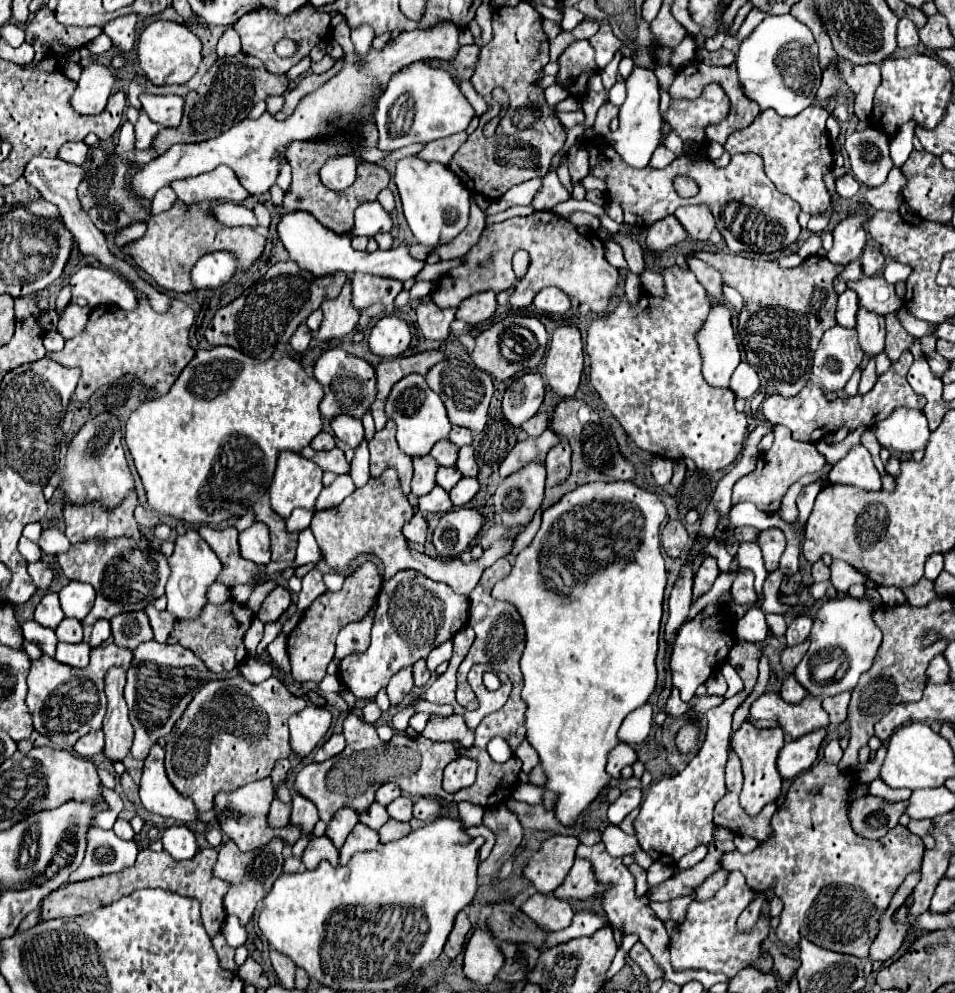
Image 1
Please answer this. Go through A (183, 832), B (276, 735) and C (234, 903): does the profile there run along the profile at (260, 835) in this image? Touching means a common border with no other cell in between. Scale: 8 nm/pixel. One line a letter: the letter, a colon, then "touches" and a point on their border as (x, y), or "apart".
A: apart
B: touches (236, 789)
C: touches (255, 847)

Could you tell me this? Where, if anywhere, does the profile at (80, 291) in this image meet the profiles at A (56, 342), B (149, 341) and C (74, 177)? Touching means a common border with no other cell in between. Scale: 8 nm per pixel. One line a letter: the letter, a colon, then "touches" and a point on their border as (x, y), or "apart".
A: apart
B: touches (118, 305)
C: touches (121, 276)

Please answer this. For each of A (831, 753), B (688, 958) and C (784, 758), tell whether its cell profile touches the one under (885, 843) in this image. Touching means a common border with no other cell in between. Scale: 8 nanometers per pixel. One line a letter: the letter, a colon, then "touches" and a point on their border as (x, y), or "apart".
A: touches (830, 762)
B: touches (744, 877)
C: touches (806, 770)

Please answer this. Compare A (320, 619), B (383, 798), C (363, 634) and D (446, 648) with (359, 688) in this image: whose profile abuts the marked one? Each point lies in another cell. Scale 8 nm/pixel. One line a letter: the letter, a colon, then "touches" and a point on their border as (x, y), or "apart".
A: touches (379, 590)
B: apart
C: touches (370, 633)
D: touches (437, 646)

